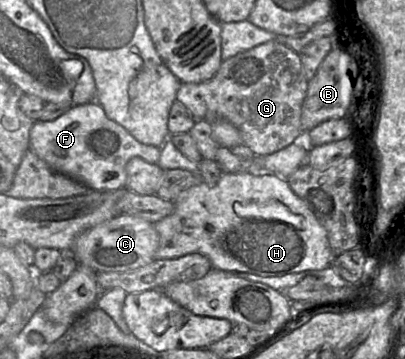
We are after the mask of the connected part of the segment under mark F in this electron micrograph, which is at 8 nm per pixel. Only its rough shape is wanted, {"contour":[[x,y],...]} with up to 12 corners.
{"contour":[[96,101],[35,121],[29,149],[91,190],[124,188],[142,144]]}

